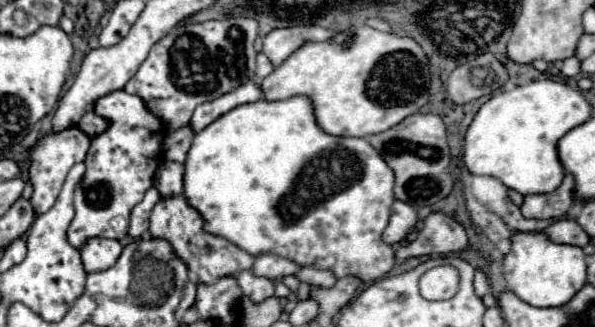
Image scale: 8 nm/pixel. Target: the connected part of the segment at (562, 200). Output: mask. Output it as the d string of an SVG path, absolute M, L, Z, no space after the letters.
M566 174L562 184L554 192L524 196L524 202L520 206L522 216L526 216L526 218L560 218L560 216L564 216L570 210L570 206L576 202L572 198L572 188L574 188L574 178L570 174Z

